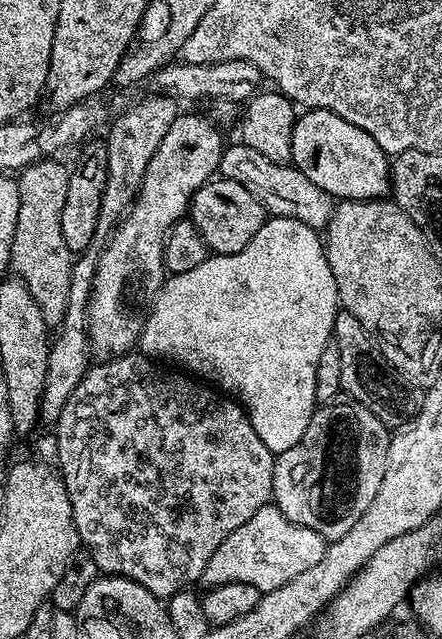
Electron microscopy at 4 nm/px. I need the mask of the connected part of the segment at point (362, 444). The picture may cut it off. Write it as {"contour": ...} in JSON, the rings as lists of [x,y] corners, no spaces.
{"contour":[[[349,399],[315,408],[304,439],[277,454],[273,504],[292,523],[316,531],[327,543],[348,535],[380,491],[391,436],[372,411]]]}

